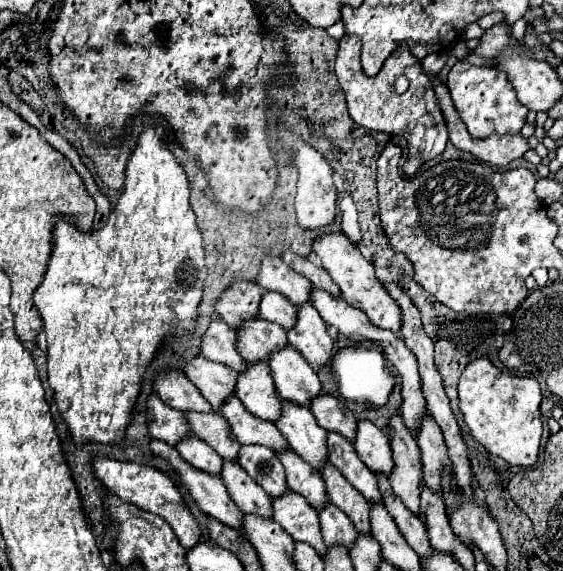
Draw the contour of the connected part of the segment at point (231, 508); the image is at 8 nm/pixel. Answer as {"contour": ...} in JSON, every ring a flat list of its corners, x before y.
{"contour":[[151,440,151,452,165,458,175,468,181,484,189,490,189,494,205,514,221,520,223,524,231,524,233,528,241,528,241,510,229,498,225,484,219,476,189,466,173,446,161,440]]}

